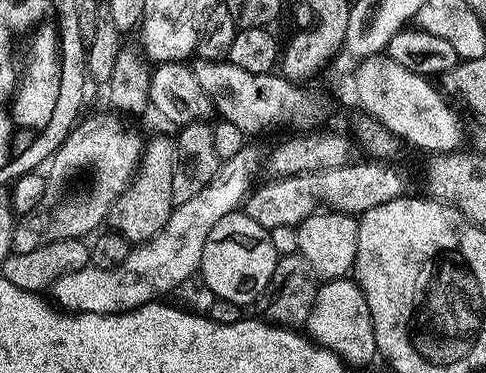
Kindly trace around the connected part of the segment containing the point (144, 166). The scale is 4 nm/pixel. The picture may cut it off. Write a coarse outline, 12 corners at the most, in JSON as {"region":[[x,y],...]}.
{"region":[[155,138],[109,226],[148,242],[173,209],[175,139]]}

